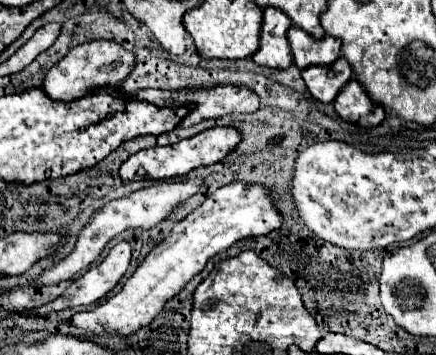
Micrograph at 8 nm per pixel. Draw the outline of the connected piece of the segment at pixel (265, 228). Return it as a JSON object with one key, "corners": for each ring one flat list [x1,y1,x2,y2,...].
{"corners":[[233,182,207,196,207,200,193,210,187,218,175,224,169,236,163,238,139,264,133,276,125,282,119,294,99,304,95,310,79,312,71,318,71,324,85,330,89,336,119,334,131,336,137,330,151,324,151,320,163,310,163,306,179,292,187,282,197,276,207,260,219,252,225,252,241,238,265,236,283,224,281,212,263,184]]}

